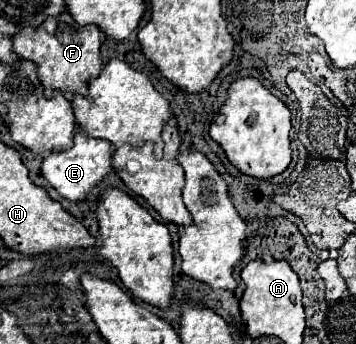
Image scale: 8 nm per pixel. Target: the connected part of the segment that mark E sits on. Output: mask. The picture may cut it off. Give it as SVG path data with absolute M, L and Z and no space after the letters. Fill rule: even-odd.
M79 127L75 131L71 149L45 153L43 163L41 163L41 173L59 191L59 195L63 195L69 201L81 201L81 199L85 199L85 195L89 193L91 187L95 187L109 173L113 173L113 167L111 167L113 149L115 147L111 143L105 143L105 139L93 139L93 137L85 135L85 131L81 131L81 127Z

